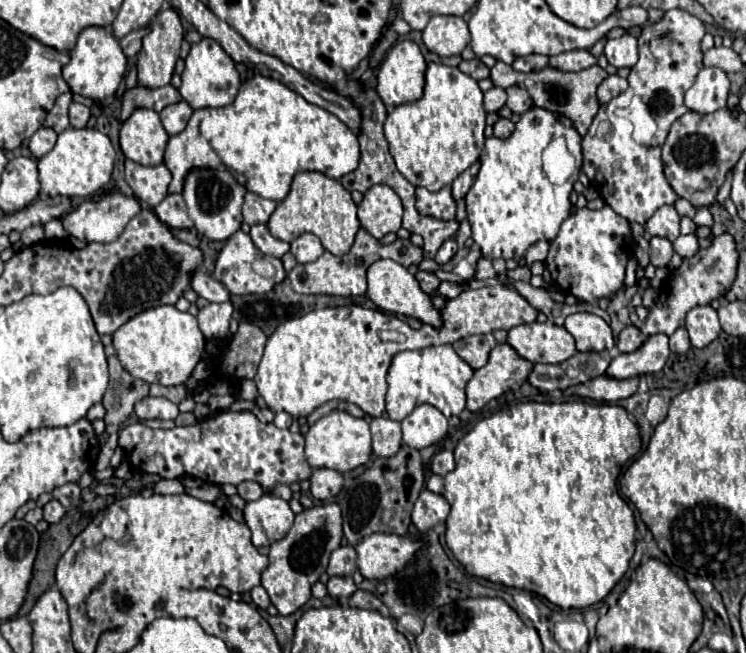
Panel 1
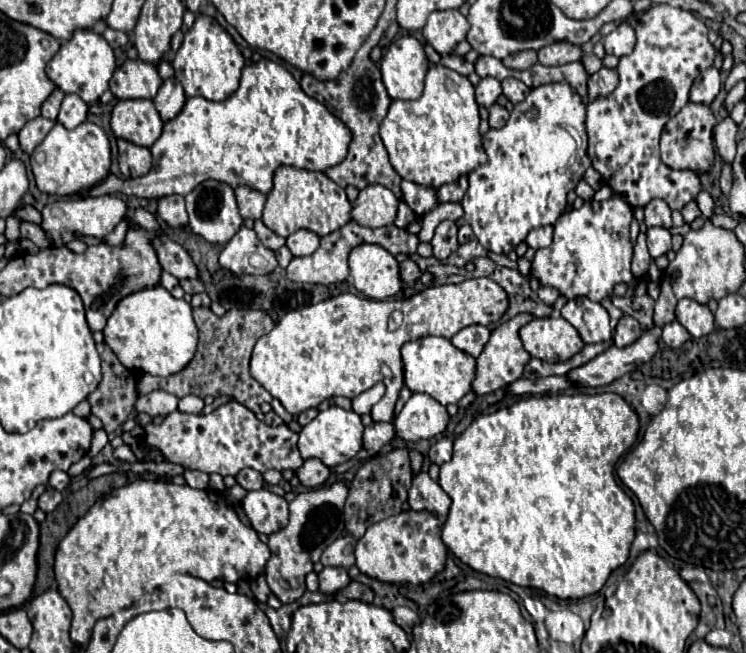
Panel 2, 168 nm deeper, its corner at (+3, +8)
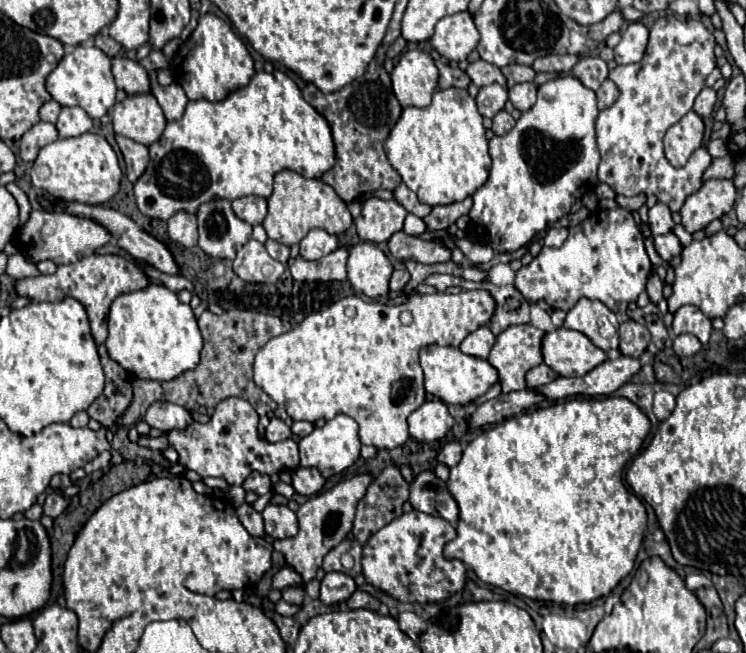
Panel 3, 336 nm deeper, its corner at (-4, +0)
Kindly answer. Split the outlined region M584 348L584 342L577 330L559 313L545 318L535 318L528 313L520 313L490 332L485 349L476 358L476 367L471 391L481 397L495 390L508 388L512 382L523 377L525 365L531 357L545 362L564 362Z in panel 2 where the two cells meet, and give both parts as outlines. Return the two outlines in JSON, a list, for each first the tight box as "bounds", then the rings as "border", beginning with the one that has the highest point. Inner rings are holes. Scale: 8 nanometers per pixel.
[{"bounds":[471,313,533,397],"border":[[[528,313],[517,314],[517,316],[496,327],[493,332],[490,332],[485,349],[476,358],[474,378],[471,381],[471,391],[477,397],[490,394],[490,392],[495,392],[495,390],[501,388],[508,388],[512,382],[516,382],[519,378],[523,377],[525,365],[528,364],[532,356],[523,348],[523,343],[519,339],[519,329],[531,322],[533,317]]]},{"bounds":[519,313,584,362],"border":[[[559,313],[531,319],[519,329],[519,339],[530,356],[545,362],[564,362],[584,348],[577,330]]]}]

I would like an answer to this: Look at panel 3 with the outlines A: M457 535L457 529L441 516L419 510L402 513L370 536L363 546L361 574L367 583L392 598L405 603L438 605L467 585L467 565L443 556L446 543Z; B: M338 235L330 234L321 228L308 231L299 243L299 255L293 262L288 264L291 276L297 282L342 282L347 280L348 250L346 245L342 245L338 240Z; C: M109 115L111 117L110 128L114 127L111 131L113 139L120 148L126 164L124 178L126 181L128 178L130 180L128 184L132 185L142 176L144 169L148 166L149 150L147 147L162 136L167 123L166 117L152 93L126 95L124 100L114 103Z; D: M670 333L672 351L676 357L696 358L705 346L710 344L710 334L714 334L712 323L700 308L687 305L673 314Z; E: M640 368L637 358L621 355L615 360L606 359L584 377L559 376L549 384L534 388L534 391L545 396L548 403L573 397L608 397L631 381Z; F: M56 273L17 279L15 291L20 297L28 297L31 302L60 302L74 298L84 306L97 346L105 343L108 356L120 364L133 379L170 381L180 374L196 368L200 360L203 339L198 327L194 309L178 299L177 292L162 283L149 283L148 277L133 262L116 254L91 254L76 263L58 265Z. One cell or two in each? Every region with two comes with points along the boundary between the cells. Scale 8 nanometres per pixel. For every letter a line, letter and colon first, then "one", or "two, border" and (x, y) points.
A: one
B: two, border (341, 244), (318, 259), (306, 259), (299, 255)
C: two, border (113, 134), (120, 133), (147, 146)
D: two, border (672, 336), (685, 332), (691, 333), (704, 347)
E: one
F: two, border (149, 283), (139, 289), (121, 293), (109, 305), (106, 317), (107, 333), (105, 342)

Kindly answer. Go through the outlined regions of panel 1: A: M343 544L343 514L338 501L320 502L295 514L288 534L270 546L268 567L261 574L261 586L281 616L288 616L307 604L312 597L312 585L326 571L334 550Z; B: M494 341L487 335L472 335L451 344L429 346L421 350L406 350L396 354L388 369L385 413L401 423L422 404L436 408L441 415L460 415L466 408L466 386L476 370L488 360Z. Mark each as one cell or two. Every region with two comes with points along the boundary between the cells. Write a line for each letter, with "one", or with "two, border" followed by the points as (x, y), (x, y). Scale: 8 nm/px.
A: one
B: two, border (452, 345), (453, 349), (475, 370)

